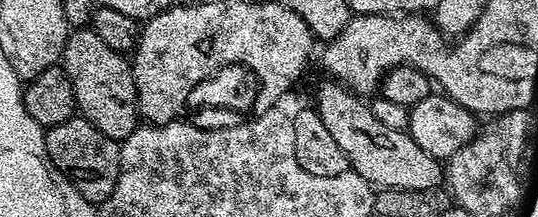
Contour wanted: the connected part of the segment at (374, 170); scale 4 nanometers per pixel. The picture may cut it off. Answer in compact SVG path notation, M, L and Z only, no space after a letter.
M375 118L366 129L358 129L358 135L366 137L366 155L356 155L356 149L344 154L350 155L351 172L369 185L380 189L434 189L441 184L441 162L427 154L405 130L391 130Z

